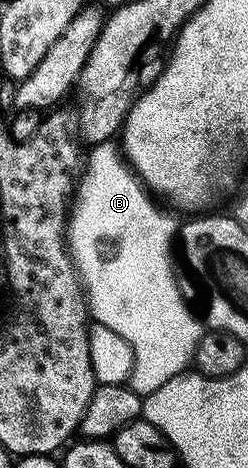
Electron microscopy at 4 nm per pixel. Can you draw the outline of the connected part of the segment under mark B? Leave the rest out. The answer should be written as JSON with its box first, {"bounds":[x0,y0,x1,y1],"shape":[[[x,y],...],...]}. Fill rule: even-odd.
{"bounds":[67,141,205,397],"shape":[[[110,141],[108,143],[96,144],[90,151],[93,152],[87,155],[83,174],[76,184],[75,198],[72,200],[71,210],[68,212],[67,242],[69,244],[69,256],[72,257],[73,263],[77,267],[77,278],[81,281],[83,294],[89,304],[92,318],[100,326],[119,333],[119,337],[123,337],[123,341],[127,341],[127,345],[131,345],[131,349],[133,350],[133,378],[131,380],[133,392],[142,397],[148,397],[154,395],[163,385],[173,380],[175,376],[182,375],[188,370],[187,365],[189,363],[190,366],[196,360],[199,341],[202,340],[205,334],[204,324],[193,314],[182,297],[179,277],[175,268],[175,244],[180,234],[181,221],[178,221],[175,216],[169,213],[166,214],[157,207],[158,200],[150,194],[145,184],[137,178],[133,168],[129,166],[116,142]]]}

